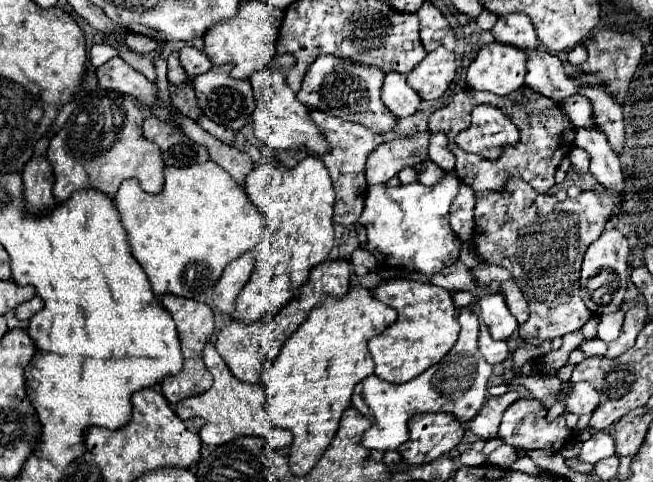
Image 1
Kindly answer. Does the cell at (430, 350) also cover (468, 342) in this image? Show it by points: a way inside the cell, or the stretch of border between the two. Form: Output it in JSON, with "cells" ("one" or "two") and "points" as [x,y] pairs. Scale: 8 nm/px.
{"cells":"two","points":[[375,375],[382,380],[386,380],[386,382],[403,384],[417,378],[428,368],[440,362],[458,341],[461,328],[457,319],[457,313]]}

